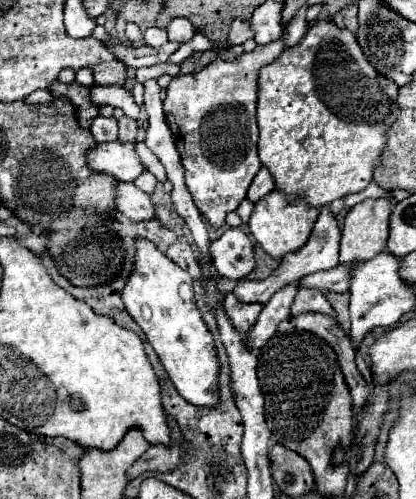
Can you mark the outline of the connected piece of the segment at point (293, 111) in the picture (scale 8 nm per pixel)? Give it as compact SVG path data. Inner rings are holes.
M330 20L314 22L308 28L308 32L304 34L304 38L296 46L286 48L278 56L278 60L274 60L272 64L268 64L268 66L264 66L260 70L258 88L260 88L258 90L258 130L260 130L260 136L258 136L258 156L260 156L262 166L266 166L270 170L270 174L274 176L274 182L276 182L278 190L282 190L288 196L304 194L310 206L322 208L322 206L328 206L330 202L334 202L336 198L342 198L346 194L364 190L372 182L374 166L380 164L382 154L386 150L386 132L398 118L398 86L394 82L390 82L390 78L386 78L384 74L378 74L378 70L374 70L374 66L370 66L370 62L362 54L362 48L358 46L356 36L350 30L338 28Z

